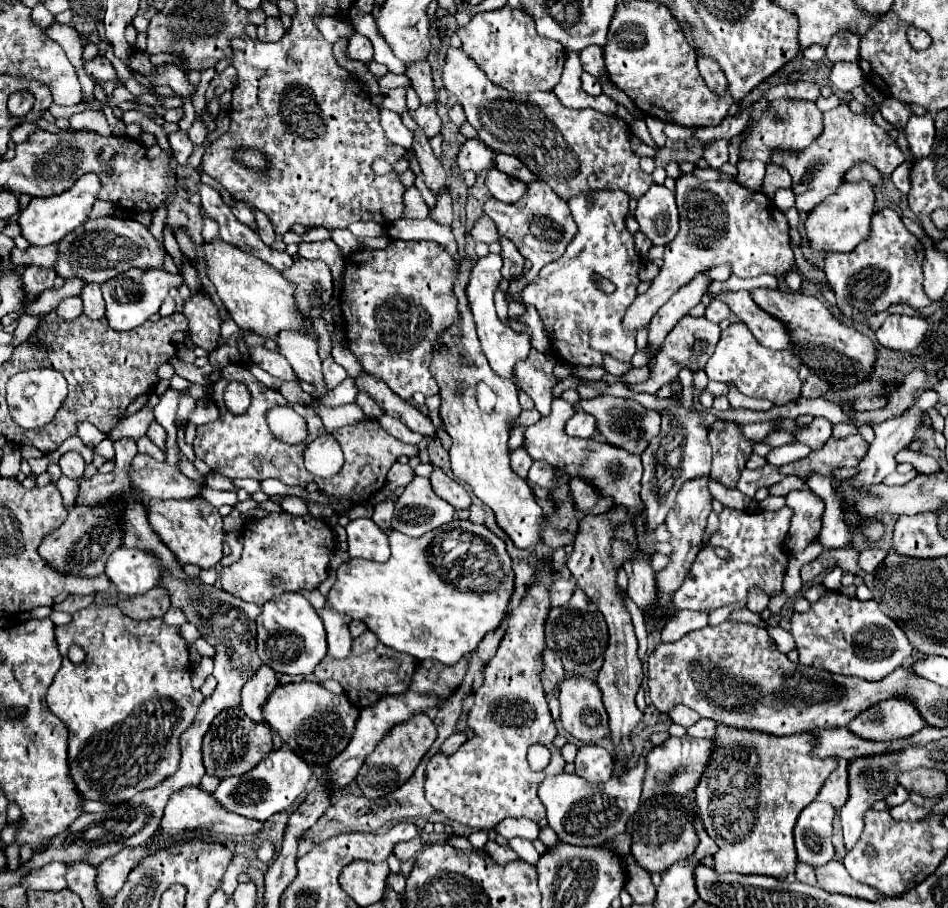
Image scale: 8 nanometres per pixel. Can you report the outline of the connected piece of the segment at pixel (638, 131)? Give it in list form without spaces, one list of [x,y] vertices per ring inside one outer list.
[[[644,120],[634,121],[631,124],[631,131],[635,136],[637,136],[641,141],[645,142],[645,144],[647,144],[648,146],[654,149],[659,149],[659,147],[652,140]]]

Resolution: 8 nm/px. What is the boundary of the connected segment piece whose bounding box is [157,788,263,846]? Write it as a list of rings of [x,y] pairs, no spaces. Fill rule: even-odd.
[[[193,788],[193,790],[179,790],[177,794],[173,794],[173,798],[165,806],[165,816],[159,824],[157,834],[163,838],[161,842],[163,846],[173,846],[185,842],[189,830],[203,830],[203,832],[209,830],[227,836],[255,836],[261,828],[263,828],[261,820],[249,820],[237,814],[229,814],[229,810],[221,810],[221,806],[213,802],[211,794],[205,794],[201,788]]]

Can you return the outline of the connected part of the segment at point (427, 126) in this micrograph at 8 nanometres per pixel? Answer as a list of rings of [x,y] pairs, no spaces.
[[[419,106],[417,110],[409,112],[413,116],[413,120],[417,122],[417,126],[427,134],[427,138],[433,138],[439,134],[441,130],[441,120],[437,116],[435,106]]]

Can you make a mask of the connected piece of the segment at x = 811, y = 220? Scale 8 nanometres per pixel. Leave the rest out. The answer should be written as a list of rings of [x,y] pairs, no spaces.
[[[843,182],[835,194],[831,194],[805,222],[807,238],[813,250],[851,252],[871,234],[871,218],[875,208],[875,188],[869,182]]]

